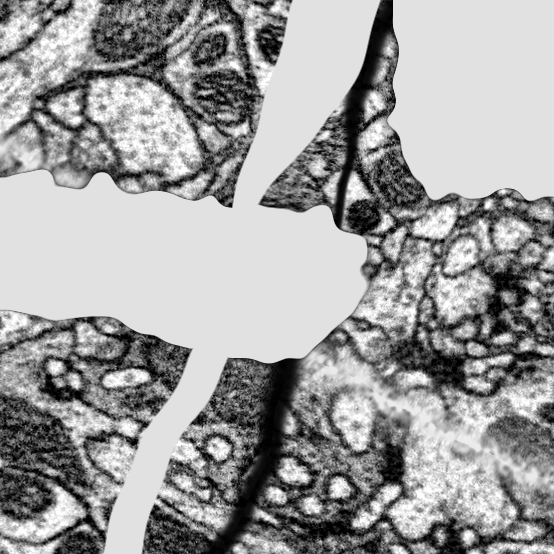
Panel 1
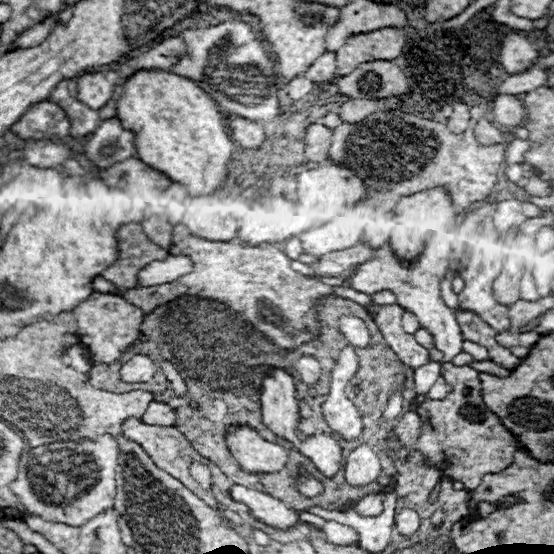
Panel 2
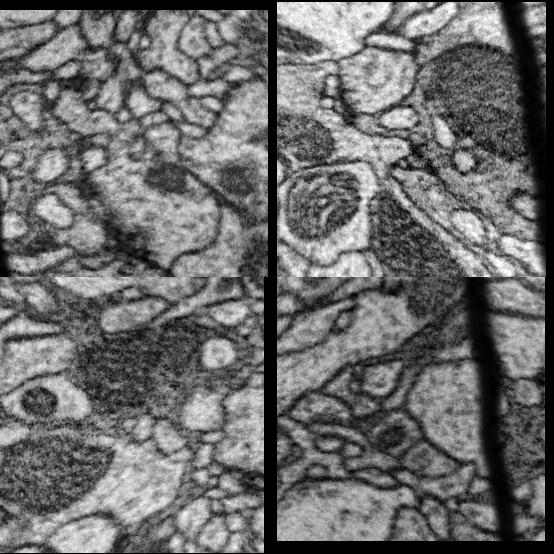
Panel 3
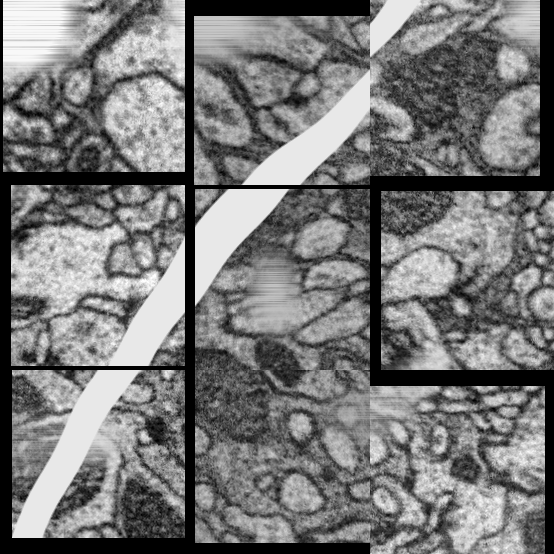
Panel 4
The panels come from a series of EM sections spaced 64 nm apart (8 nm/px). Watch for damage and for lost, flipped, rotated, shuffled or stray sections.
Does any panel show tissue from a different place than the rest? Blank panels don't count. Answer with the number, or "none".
none

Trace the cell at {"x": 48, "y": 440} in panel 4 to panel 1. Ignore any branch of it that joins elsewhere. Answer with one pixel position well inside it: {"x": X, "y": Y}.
{"x": 17, "y": 503}

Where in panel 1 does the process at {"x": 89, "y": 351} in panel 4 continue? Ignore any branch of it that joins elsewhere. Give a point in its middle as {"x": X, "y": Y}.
{"x": 92, "y": 343}

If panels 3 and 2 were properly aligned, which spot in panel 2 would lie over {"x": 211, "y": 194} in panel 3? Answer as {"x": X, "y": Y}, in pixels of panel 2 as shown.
{"x": 509, "y": 425}

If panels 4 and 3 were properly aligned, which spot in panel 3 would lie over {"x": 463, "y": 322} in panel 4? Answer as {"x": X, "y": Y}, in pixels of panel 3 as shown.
{"x": 144, "y": 29}

